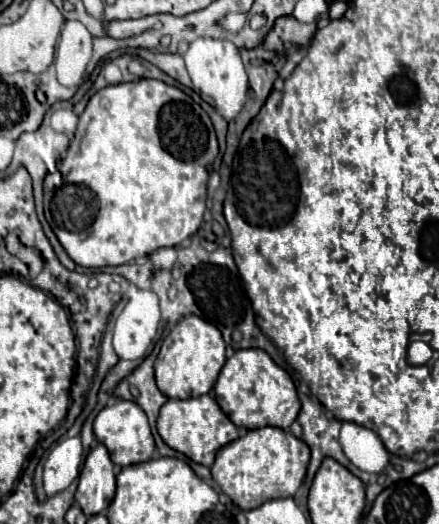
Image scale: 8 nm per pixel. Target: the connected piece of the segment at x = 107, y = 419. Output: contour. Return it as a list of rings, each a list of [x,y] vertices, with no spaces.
[[[118,399],[106,405],[94,419],[94,435],[108,449],[114,465],[126,467],[126,465],[146,463],[154,455],[154,437],[152,437],[146,413],[142,413],[142,409],[138,409],[138,405],[134,405],[132,401]]]

